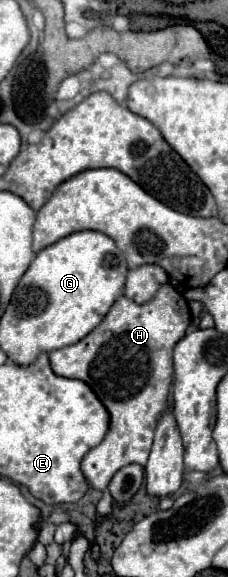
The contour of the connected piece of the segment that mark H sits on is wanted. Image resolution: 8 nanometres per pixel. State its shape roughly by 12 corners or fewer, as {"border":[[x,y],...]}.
{"border":[[170,284],[120,296],[80,342],[50,352],[58,376],[110,412],[82,460],[112,512],[110,478],[146,466],[190,326]]}

